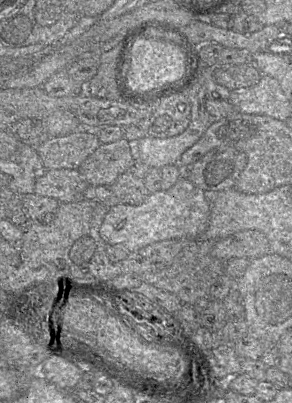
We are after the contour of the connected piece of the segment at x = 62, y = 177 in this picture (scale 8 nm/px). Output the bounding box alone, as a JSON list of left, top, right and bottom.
[34,169,88,203]

